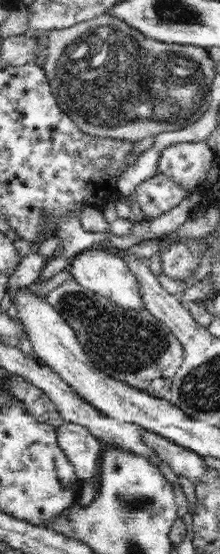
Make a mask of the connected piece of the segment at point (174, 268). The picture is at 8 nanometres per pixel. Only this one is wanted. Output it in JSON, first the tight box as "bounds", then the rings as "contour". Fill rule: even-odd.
{"bounds":[160,239,200,280],"contour":[[[192,239],[183,244],[172,245],[160,258],[162,273],[178,280],[188,280],[200,266],[196,244],[193,244]]]}

